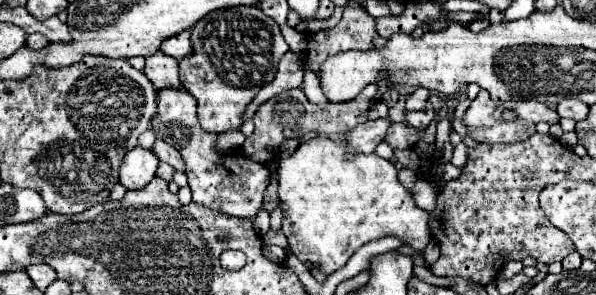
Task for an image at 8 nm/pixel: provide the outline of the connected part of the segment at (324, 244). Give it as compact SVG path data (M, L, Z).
M314 138L300 144L294 154L280 158L278 198L284 212L282 232L290 242L290 252L306 264L316 264L326 276L342 268L360 246L384 236L400 238L416 252L424 252L430 242L428 212L418 208L408 188L396 180L396 166L376 154L358 154L354 160L346 160L344 152L346 146L340 140L330 142L328 138Z

